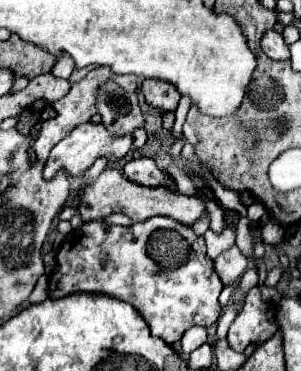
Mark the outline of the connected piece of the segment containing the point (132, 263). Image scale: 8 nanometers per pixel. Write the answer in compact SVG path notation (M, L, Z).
M163 215L141 223L133 223L133 227L83 223L79 229L71 231L65 237L57 253L57 265L49 275L49 297L59 299L71 293L103 293L119 301L131 303L147 321L151 333L169 345L179 341L187 327L191 325L209 327L217 321L217 317L221 315L219 305L221 289L223 283L215 275L213 261L207 257L205 239L201 235L195 235L193 229L187 227L185 223L175 223L175 219L167 219Z

